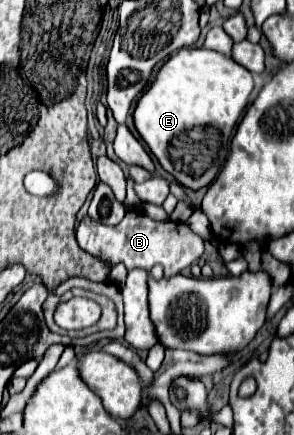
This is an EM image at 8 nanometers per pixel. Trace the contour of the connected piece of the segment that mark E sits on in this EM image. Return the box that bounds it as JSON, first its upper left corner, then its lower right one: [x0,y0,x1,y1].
[134,49,254,189]

